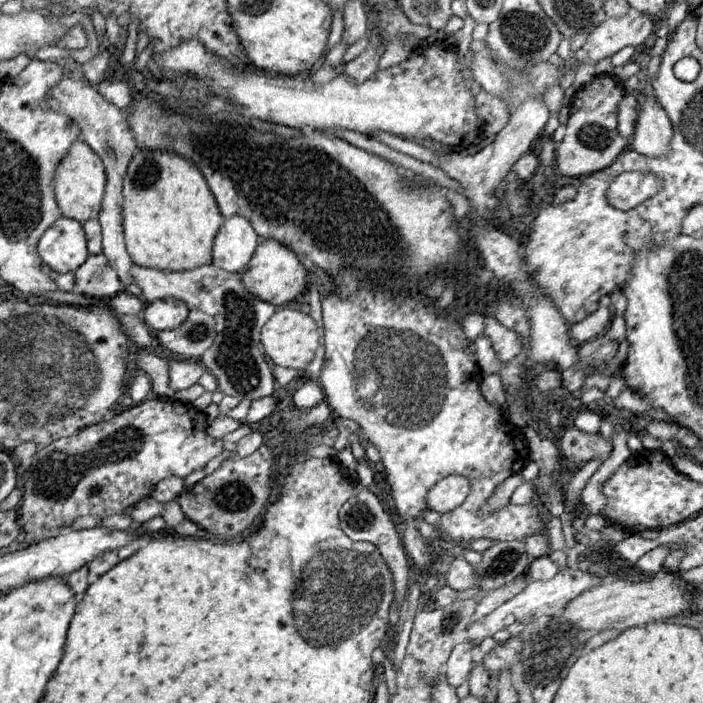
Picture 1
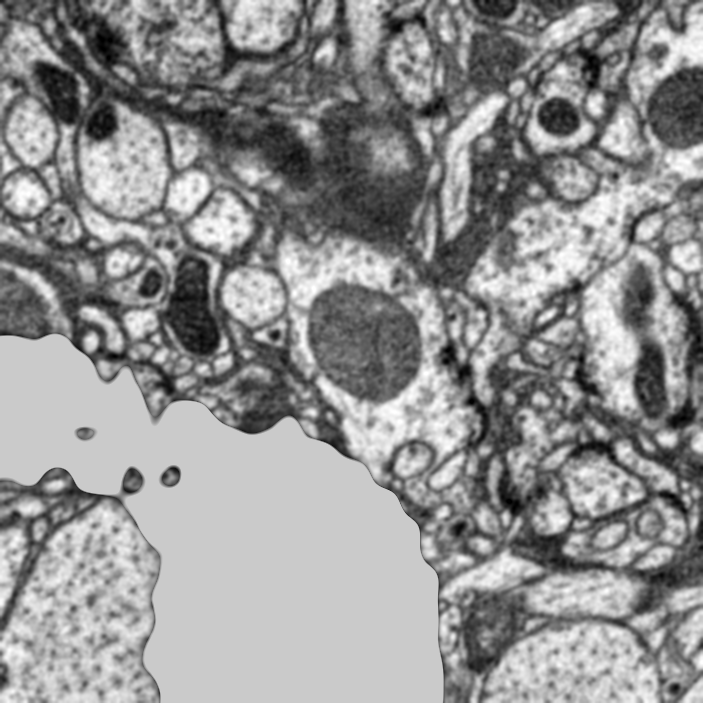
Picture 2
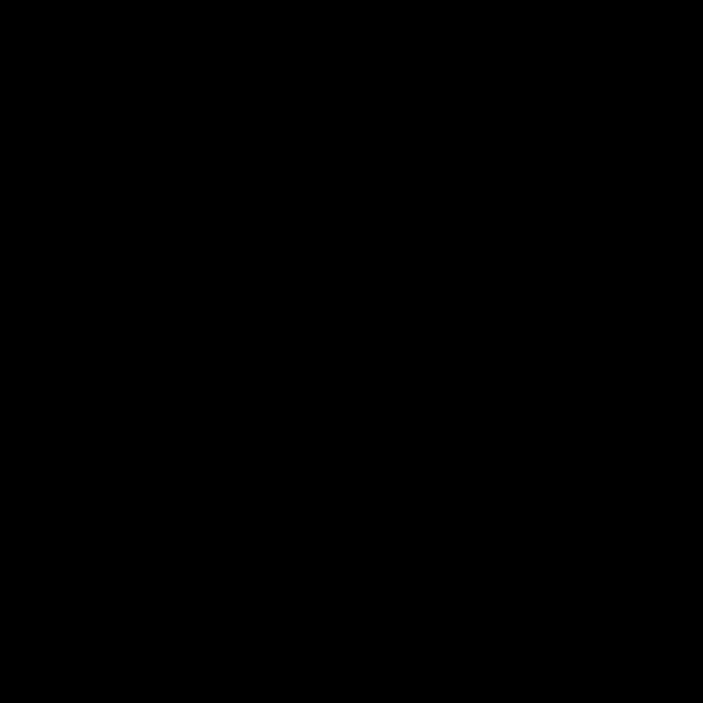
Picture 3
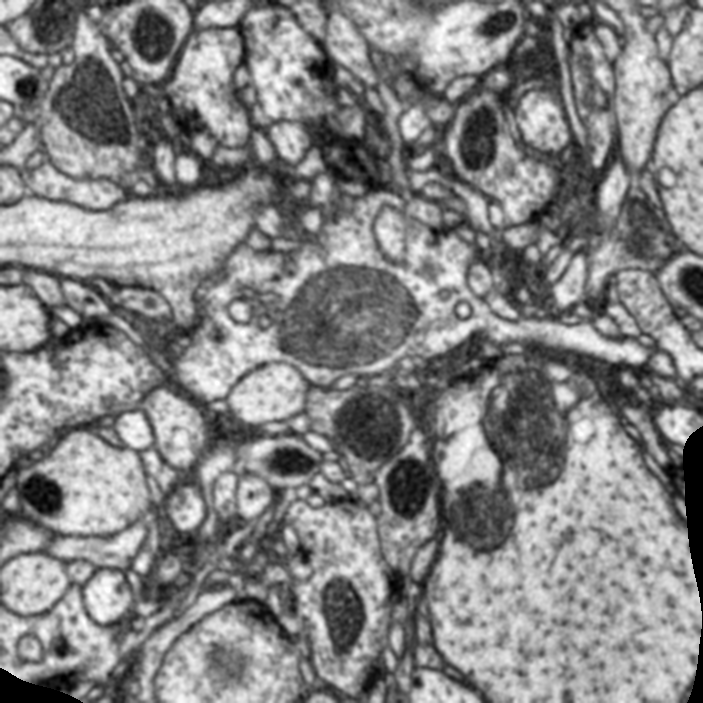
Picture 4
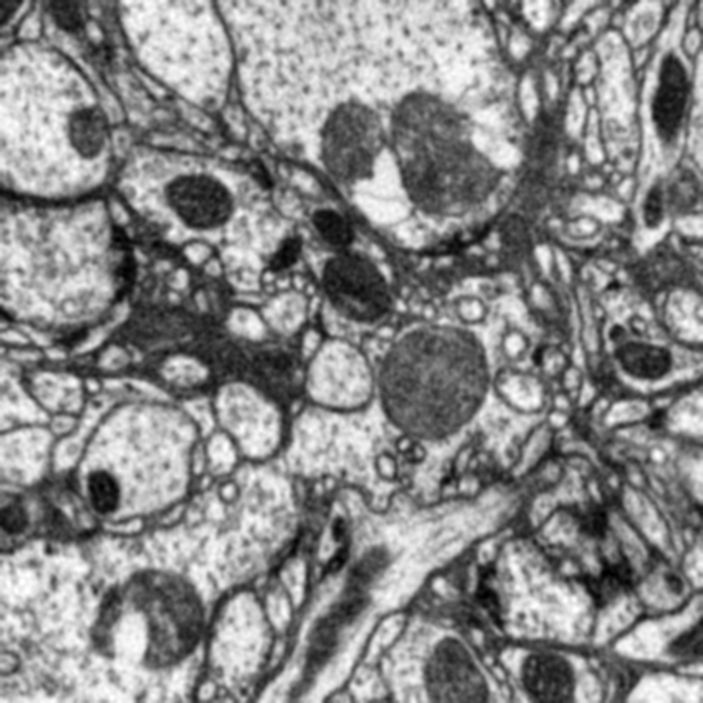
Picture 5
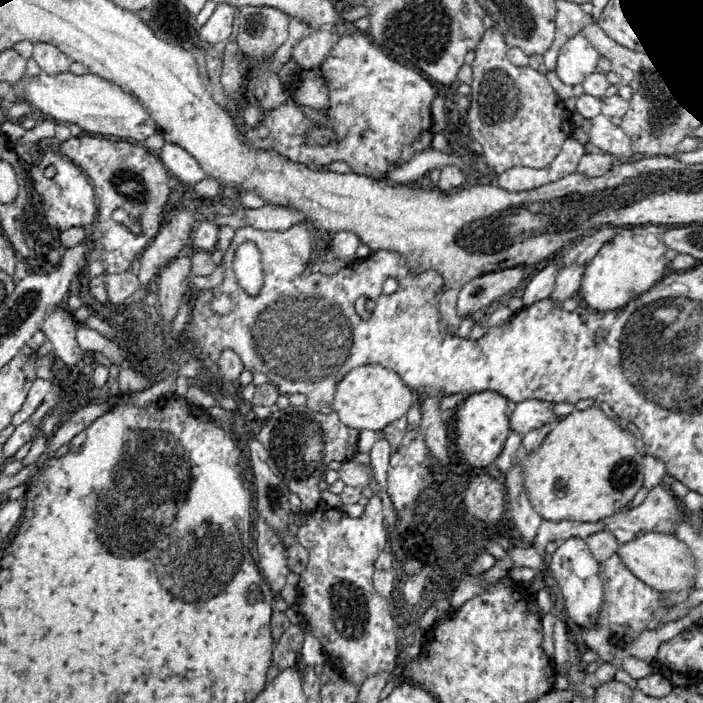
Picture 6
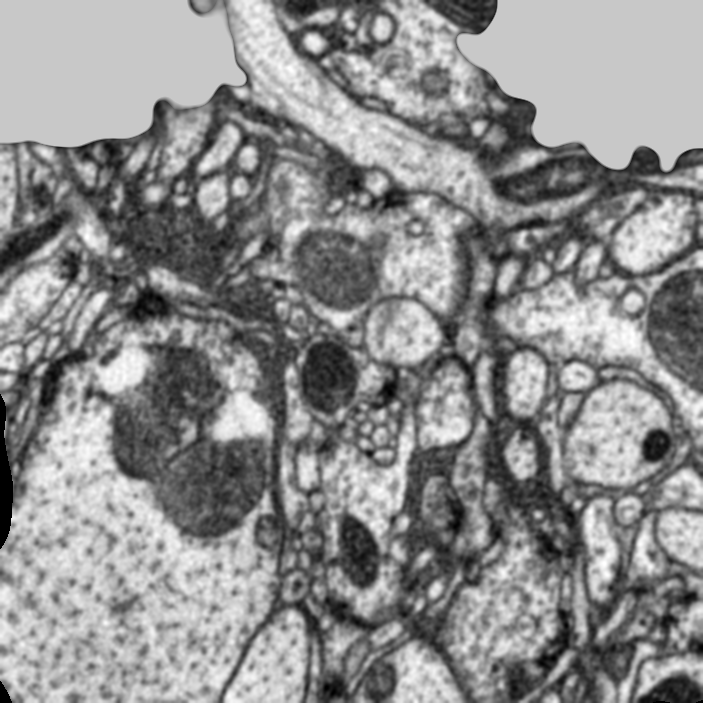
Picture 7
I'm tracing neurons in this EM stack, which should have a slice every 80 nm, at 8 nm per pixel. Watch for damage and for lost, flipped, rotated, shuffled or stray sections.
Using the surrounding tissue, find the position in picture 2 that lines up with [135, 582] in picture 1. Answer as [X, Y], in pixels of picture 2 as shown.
[86, 540]

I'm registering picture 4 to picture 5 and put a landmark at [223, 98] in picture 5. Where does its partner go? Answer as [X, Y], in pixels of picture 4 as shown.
[427, 665]

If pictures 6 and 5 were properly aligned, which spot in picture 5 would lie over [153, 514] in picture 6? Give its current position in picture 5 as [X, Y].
[412, 147]

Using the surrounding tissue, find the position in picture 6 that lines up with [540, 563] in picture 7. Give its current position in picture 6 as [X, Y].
[523, 602]

